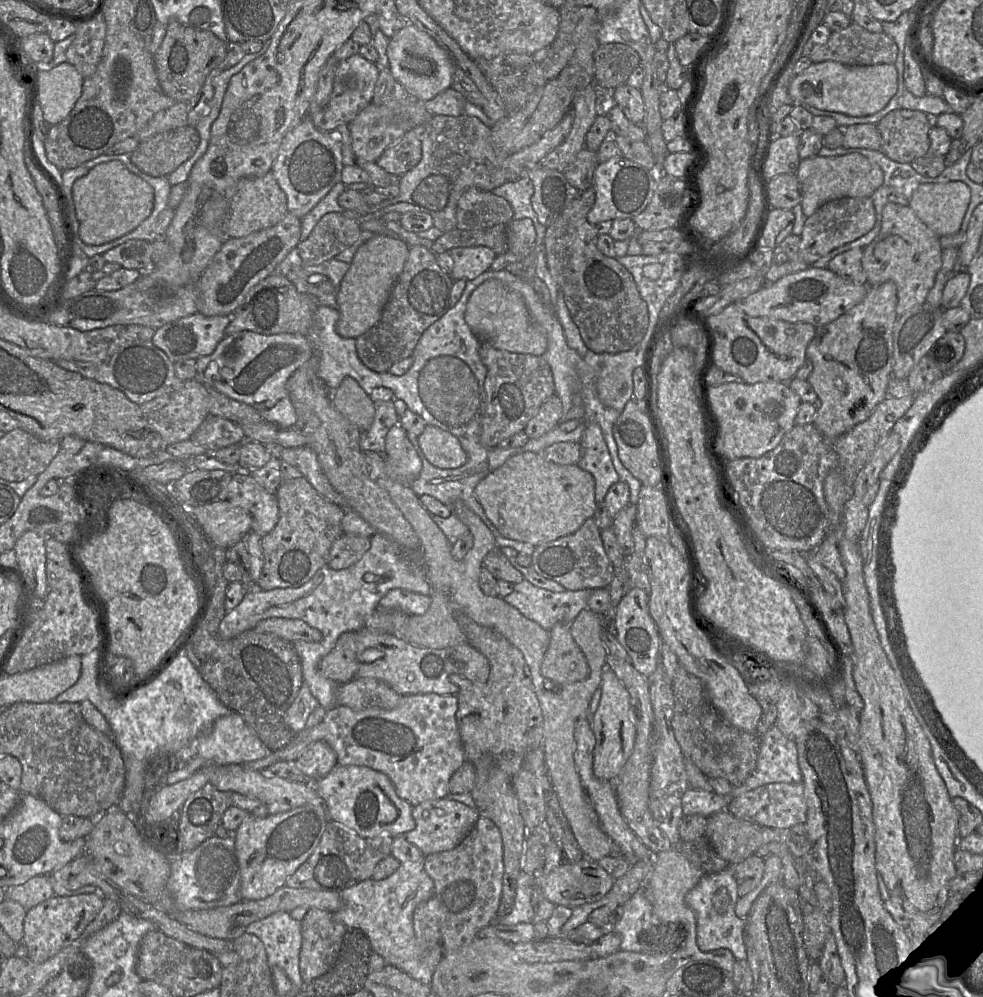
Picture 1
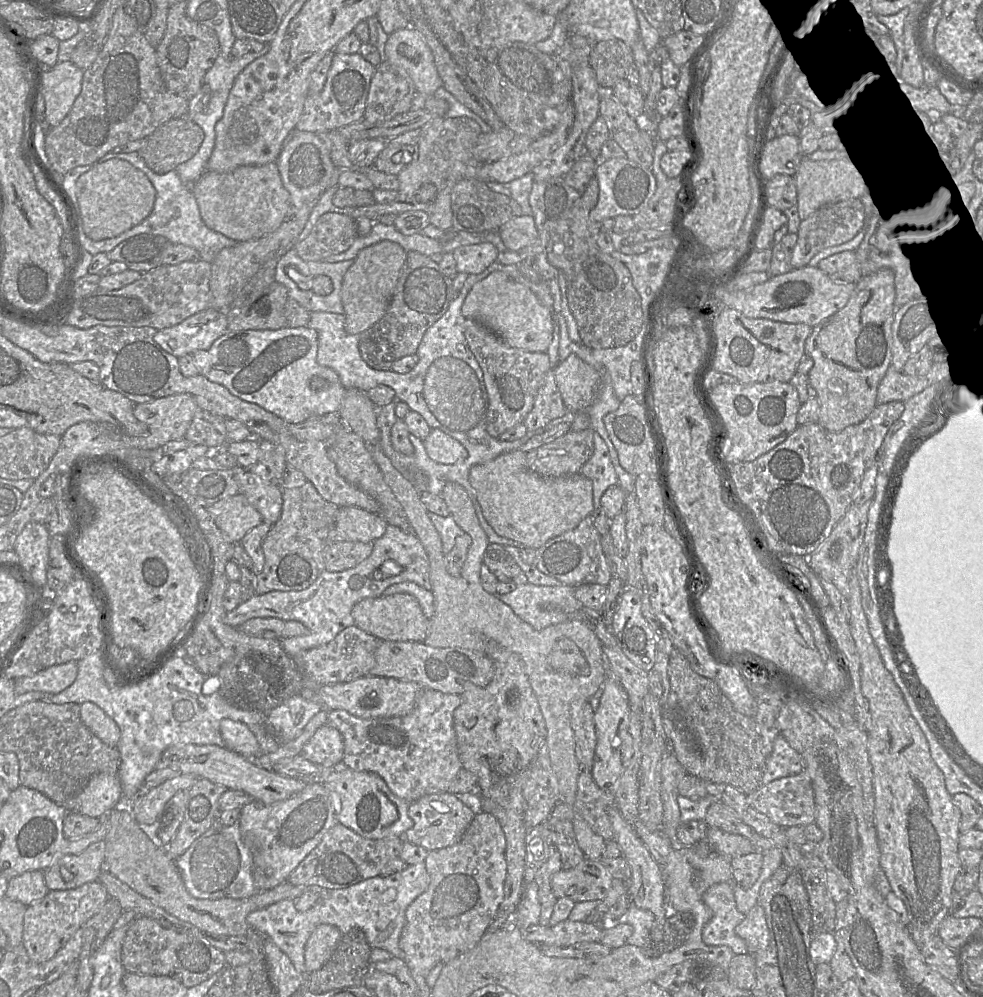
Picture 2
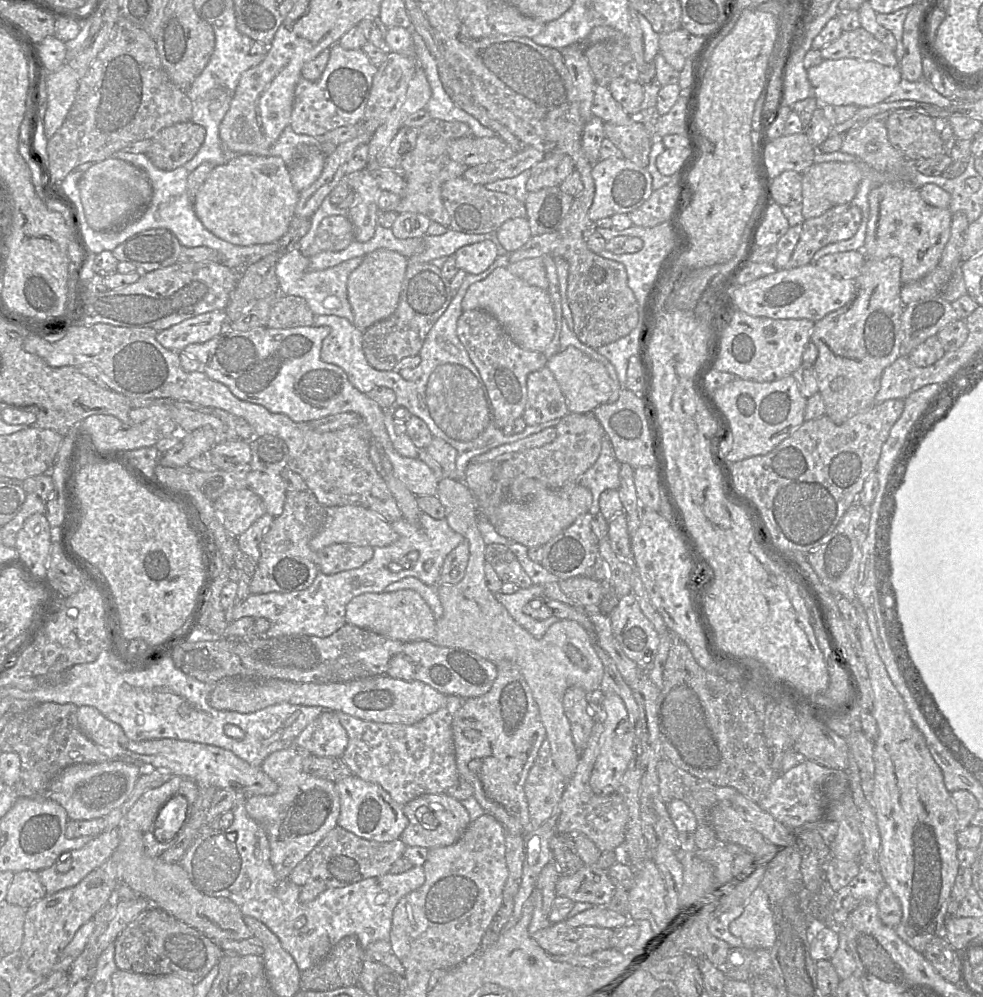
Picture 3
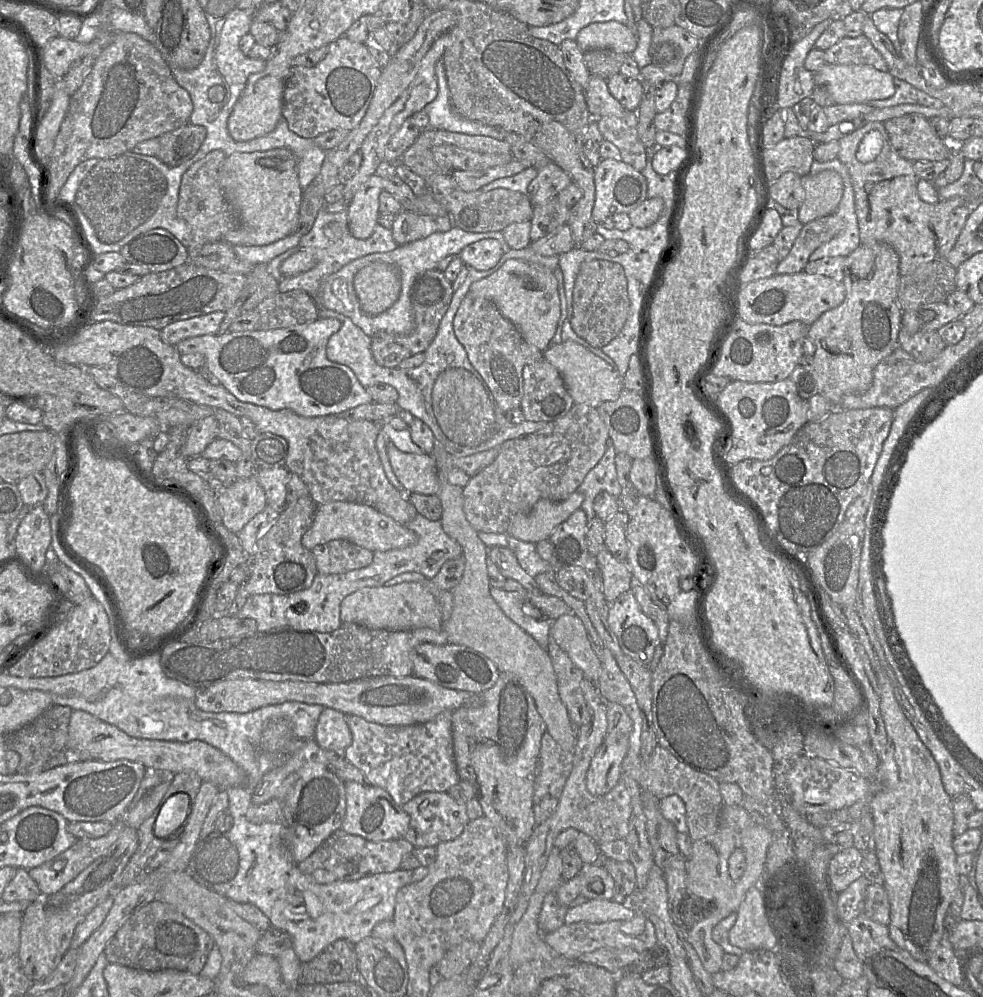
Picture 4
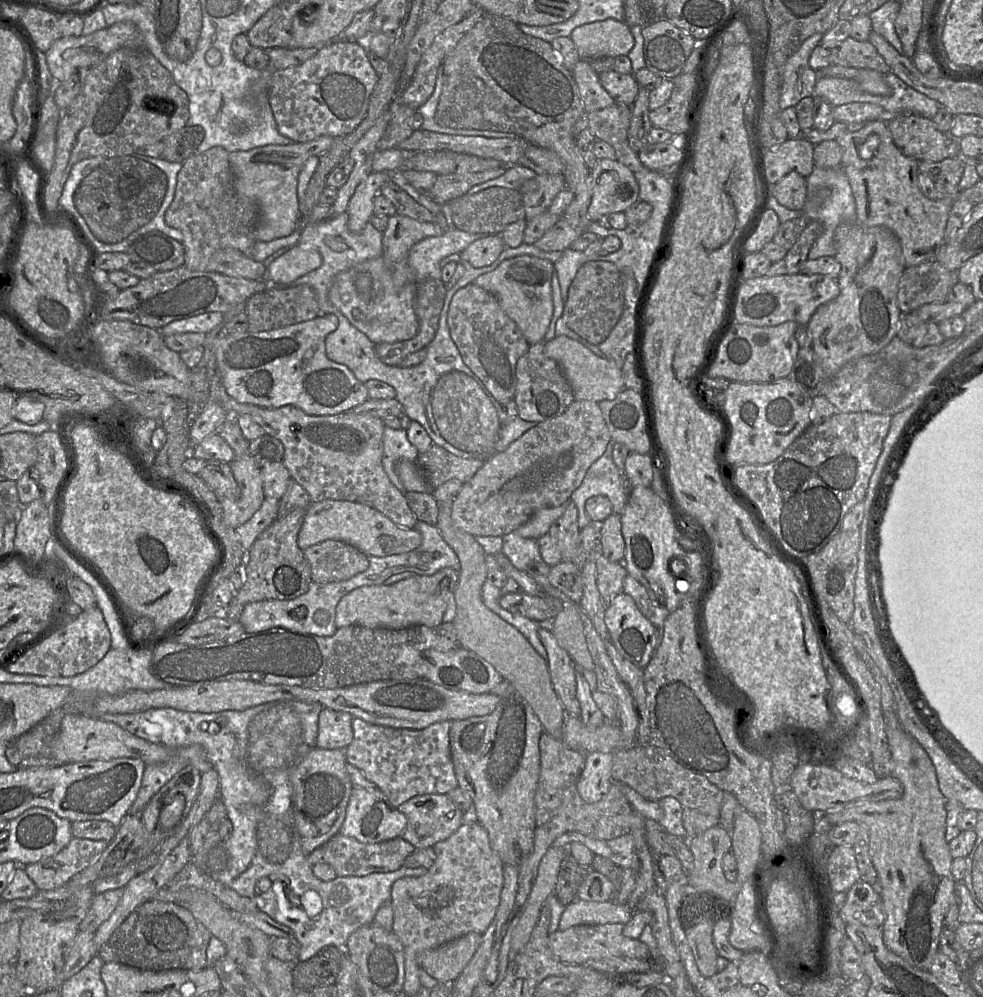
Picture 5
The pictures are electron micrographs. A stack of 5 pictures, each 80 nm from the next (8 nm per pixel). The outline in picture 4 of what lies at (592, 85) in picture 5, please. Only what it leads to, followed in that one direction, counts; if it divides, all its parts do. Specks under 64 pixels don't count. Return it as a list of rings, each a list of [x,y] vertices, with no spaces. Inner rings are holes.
[[[590,76],[584,94],[591,118],[602,116],[622,117],[626,112],[624,107],[609,92],[607,81],[599,76]]]

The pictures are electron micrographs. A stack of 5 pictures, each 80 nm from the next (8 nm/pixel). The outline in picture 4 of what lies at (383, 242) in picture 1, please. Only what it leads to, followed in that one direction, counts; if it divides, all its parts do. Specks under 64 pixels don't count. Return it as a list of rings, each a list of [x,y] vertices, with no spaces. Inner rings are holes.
[[[374,262],[359,270],[353,285],[361,309],[372,316],[389,309],[401,291],[397,269],[384,262]]]

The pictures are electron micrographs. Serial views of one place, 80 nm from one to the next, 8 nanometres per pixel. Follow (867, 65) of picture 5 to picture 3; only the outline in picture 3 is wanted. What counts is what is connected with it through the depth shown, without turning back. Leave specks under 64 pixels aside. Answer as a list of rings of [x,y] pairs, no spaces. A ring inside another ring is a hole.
[[[862,27],[853,31],[843,31],[838,39],[824,46],[820,52],[824,60],[855,58],[899,67],[895,52]]]

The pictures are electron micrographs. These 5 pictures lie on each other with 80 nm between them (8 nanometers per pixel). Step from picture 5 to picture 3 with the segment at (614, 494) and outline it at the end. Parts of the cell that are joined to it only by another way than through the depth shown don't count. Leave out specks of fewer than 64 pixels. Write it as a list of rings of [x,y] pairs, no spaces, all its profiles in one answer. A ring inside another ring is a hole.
[[[609,436],[603,438],[598,459],[579,479],[579,484],[590,489],[592,493],[592,505],[589,509],[591,515],[600,511],[599,497],[603,491],[619,489],[619,469],[620,463],[615,457]]]

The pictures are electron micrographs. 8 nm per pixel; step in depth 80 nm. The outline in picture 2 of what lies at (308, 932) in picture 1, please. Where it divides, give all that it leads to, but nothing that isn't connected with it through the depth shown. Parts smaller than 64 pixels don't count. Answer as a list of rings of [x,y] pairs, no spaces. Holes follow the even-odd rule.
[[[321,924],[315,928],[305,946],[305,968],[310,973],[321,969],[331,958],[343,934],[334,925]]]

